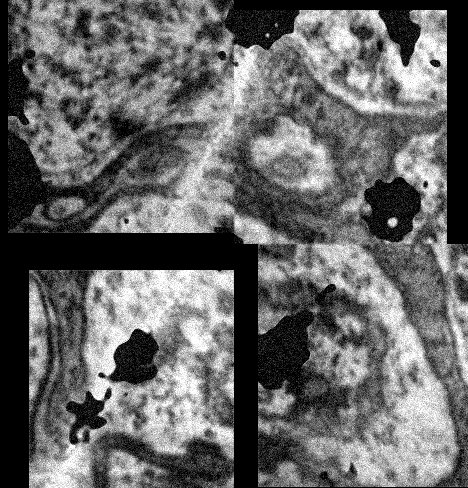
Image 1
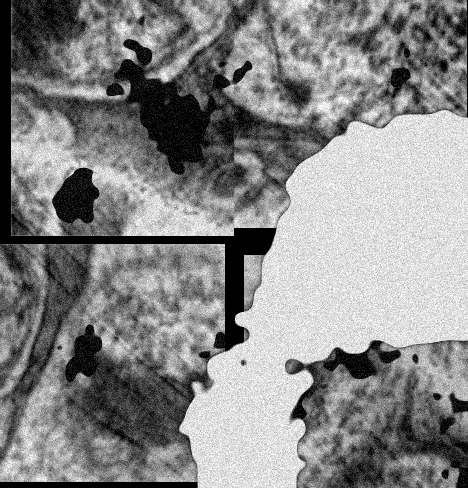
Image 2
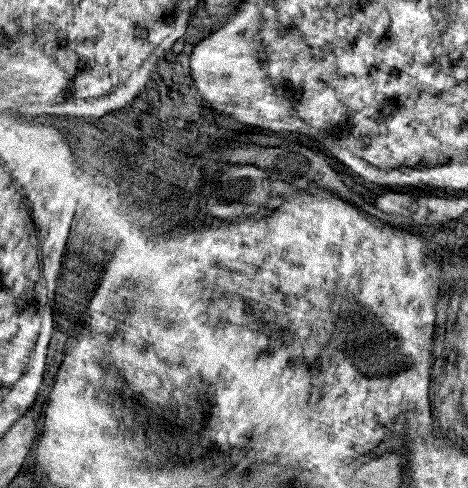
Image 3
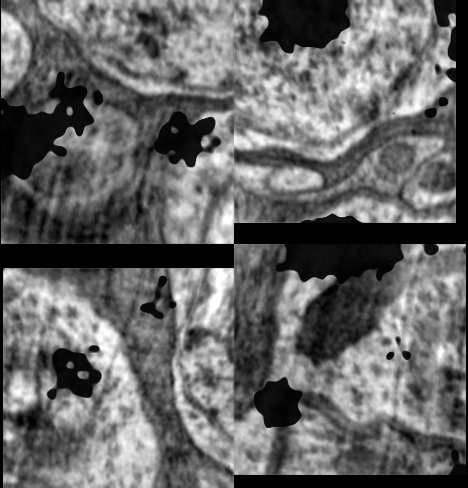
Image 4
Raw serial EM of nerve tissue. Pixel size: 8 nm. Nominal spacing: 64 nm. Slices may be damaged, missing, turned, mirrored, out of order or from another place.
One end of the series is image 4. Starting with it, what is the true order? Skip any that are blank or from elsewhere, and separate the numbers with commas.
4, 1, 3, 2

